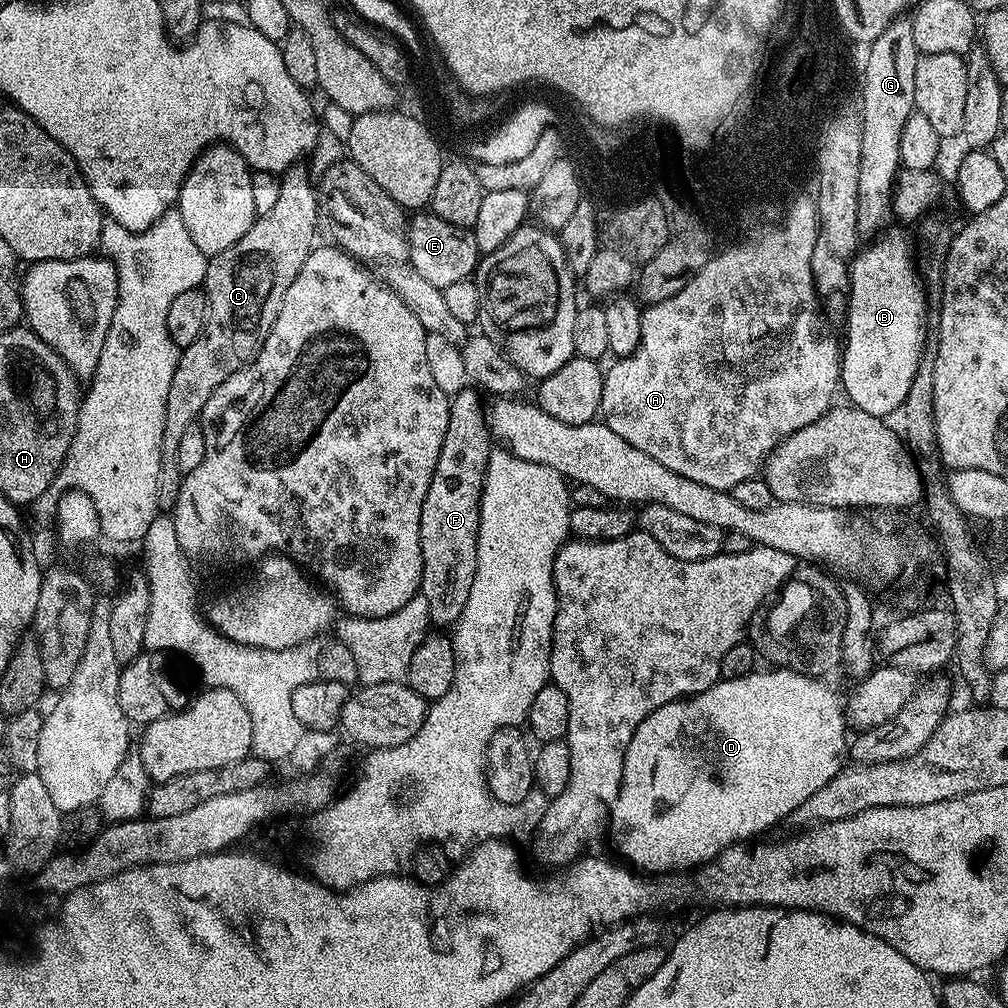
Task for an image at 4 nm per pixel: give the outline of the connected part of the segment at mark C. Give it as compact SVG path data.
M303 164L292 165L281 173L277 203L264 216L257 216L256 221L222 254L211 257L202 285L208 296L208 317L206 326L189 348L183 349L180 361L174 370L174 378L170 378L170 394L166 394L166 418L162 426L162 446L160 447L160 465L158 466L158 490L156 491L156 507L160 510L171 510L178 502L178 490L182 473L178 466L178 438L186 431L186 426L197 423L202 406L210 399L210 394L230 378L230 374L238 374L262 350L270 330L274 326L274 318L278 318L278 310L282 310L282 298L286 298L286 290L290 290L290 282L298 278L298 270L306 266L306 258L310 258L312 249L317 243L316 223L322 220L322 209L319 205L318 192L310 174Z

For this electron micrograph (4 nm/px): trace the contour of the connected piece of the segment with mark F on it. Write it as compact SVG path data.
M466 386L457 396L451 397L448 405L448 425L446 426L446 438L442 438L442 450L438 454L438 466L434 466L434 474L430 478L430 490L426 490L426 498L422 502L422 518L420 519L420 545L422 546L422 578L420 579L419 595L426 598L429 603L428 617L437 629L448 630L460 619L462 610L466 606L466 598L470 598L470 586L474 582L476 573L476 539L478 538L478 526L480 525L480 492L484 488L484 475L488 469L488 454L493 451L494 444L490 439L488 421L486 419L485 405L480 405L481 393L475 387Z

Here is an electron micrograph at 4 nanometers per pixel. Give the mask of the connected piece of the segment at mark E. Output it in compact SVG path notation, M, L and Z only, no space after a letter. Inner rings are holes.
M428 210L417 211L409 219L407 263L411 264L414 270L418 270L422 278L427 278L441 290L454 282L469 279L481 259L482 253L476 245L475 231L459 228L450 222L442 222L442 218L433 216Z

